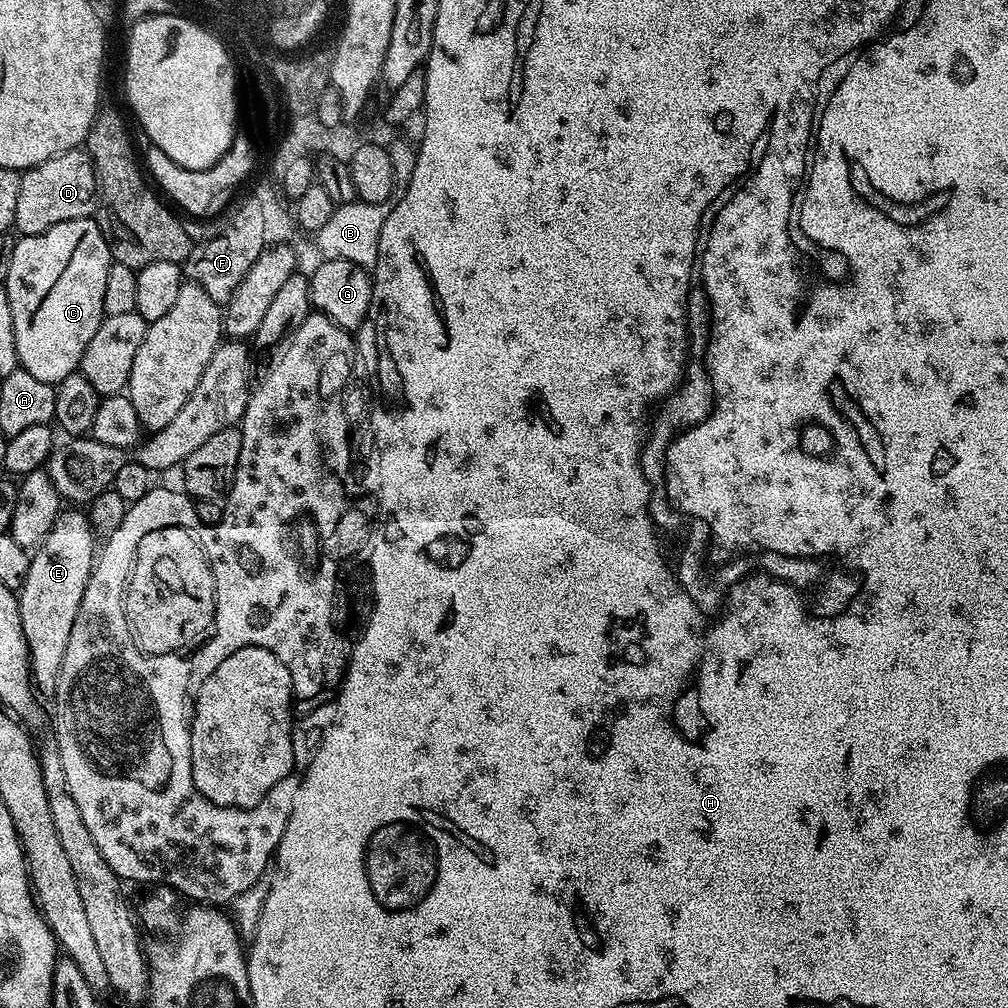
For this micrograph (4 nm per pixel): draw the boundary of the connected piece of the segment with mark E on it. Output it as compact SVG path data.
M61 511L47 538L32 552L30 571L18 592L22 634L26 634L32 678L41 693L52 694L56 691L62 658L66 654L66 642L70 642L70 630L74 630L74 618L78 618L78 610L82 606L92 566L98 555L98 536L92 530L87 511L72 511L76 512Z

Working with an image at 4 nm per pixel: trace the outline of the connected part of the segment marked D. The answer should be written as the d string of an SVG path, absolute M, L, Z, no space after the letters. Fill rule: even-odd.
M72 148L32 168L23 169L20 172L20 181L22 187L18 189L18 214L15 226L15 231L20 236L37 236L50 230L50 226L58 226L58 222L86 220L96 211L96 175L92 169L92 159L87 151L80 148Z

